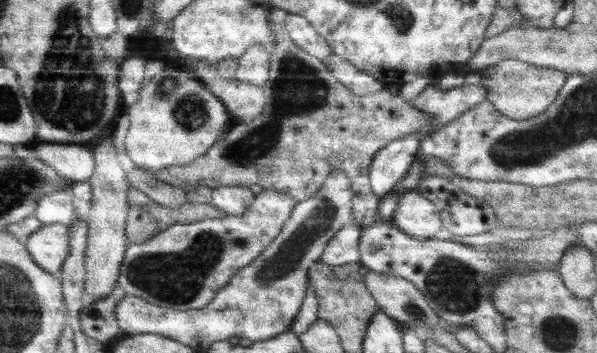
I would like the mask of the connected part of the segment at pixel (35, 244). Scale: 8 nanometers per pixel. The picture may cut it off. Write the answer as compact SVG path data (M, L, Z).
M51 223L39 228L27 237L24 245L34 258L35 264L53 274L59 273L67 258L70 232L63 223Z

